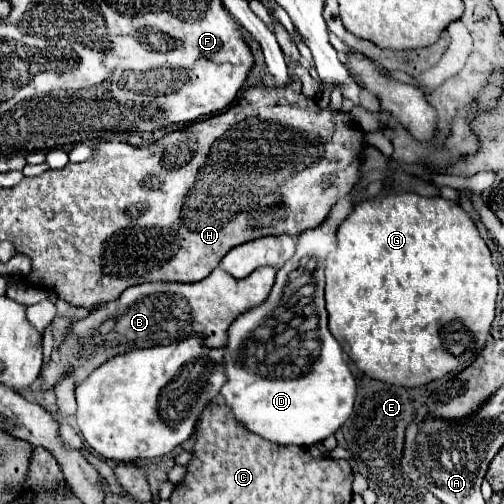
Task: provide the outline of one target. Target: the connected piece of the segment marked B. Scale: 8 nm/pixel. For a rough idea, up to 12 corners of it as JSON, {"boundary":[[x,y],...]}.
{"boundary":[[276,268],[236,280],[140,284],[74,322],[62,360],[80,384],[136,344],[200,334],[228,344],[236,316],[268,298]]}

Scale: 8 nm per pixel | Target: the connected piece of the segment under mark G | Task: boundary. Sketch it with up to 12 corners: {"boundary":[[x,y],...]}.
{"boundary":[[458,202],[354,206],[330,332],[370,378],[476,360],[496,268]]}

